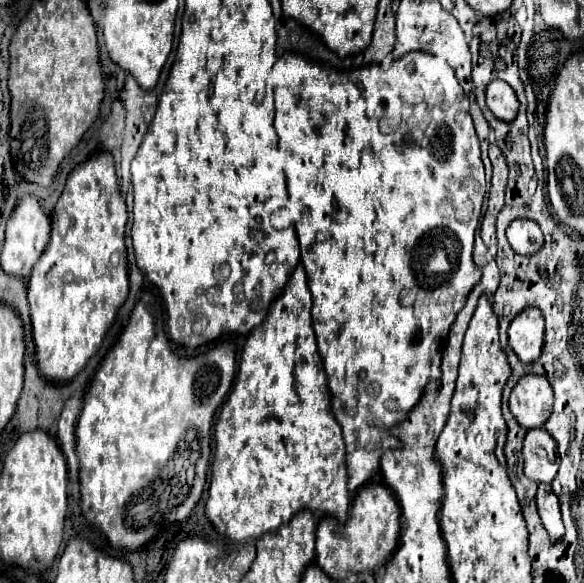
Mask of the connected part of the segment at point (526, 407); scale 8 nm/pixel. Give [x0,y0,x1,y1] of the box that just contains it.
[509,375,553,429]

